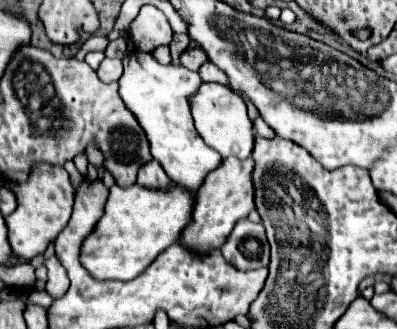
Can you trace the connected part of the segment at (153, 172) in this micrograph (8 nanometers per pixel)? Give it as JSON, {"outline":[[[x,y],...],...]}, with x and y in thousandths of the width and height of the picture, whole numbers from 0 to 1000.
{"outline":[[[375,486],[375,498],[355,505],[355,523],[345,535],[345,559],[365,565],[365,571],[401,571],[406,578],[421,559],[431,559],[431,547],[411,523],[406,498],[395,498],[395,486]]]}

